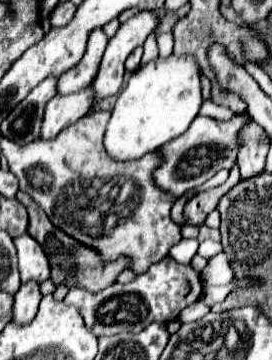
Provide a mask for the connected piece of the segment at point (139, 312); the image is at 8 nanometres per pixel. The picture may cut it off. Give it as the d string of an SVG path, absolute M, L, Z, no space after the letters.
M165 256L153 268L137 276L129 284L113 282L105 290L91 294L83 288L71 288L65 296L65 304L75 306L87 324L87 328L95 336L115 336L121 332L141 332L151 322L167 324L179 316L179 312L195 302L201 294L201 280L199 274L191 266L177 264L171 256Z

